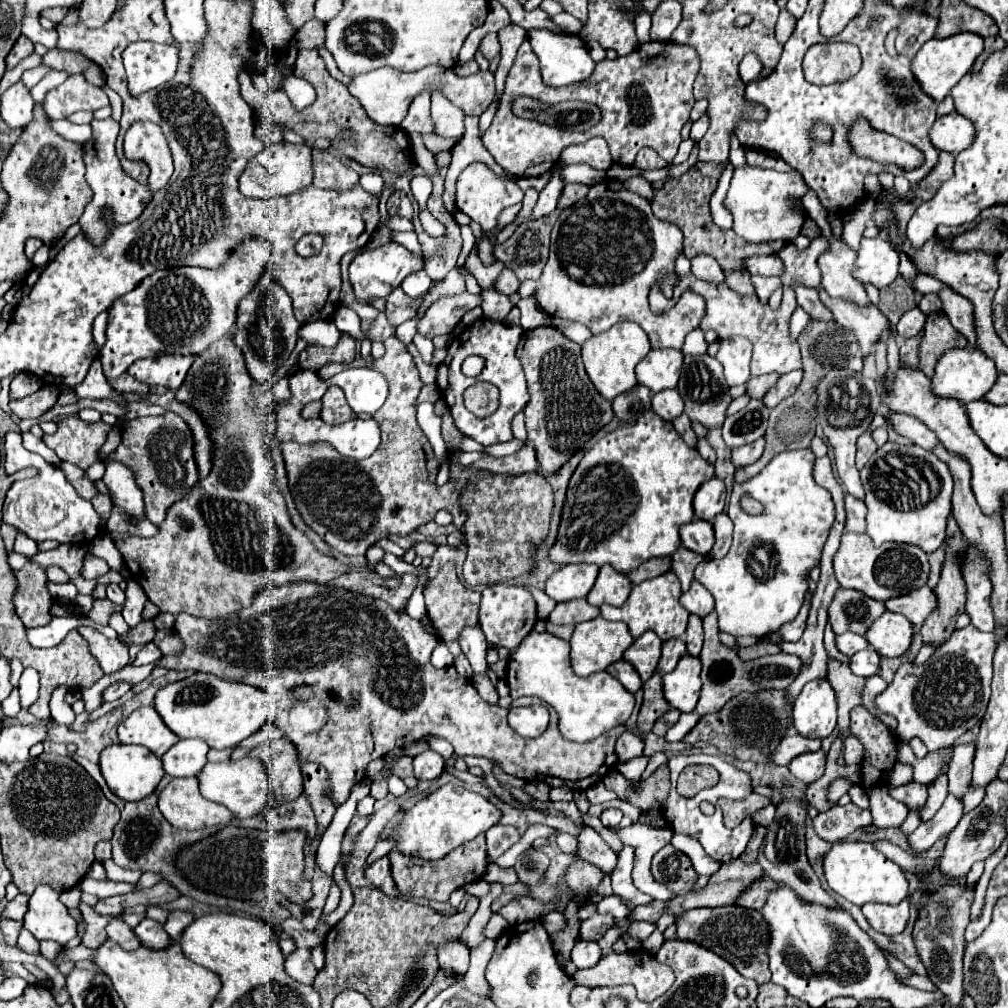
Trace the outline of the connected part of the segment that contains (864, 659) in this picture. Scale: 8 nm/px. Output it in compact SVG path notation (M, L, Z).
M865 649L865 651L859 651L851 657L849 661L849 667L855 675L859 673L865 673L861 677L873 677L879 673L879 665L881 665L881 657L879 653L875 653L873 649Z

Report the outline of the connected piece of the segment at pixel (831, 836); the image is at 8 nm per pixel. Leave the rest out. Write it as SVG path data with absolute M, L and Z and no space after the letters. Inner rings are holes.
M853 803L841 807L835 805L825 813L819 813L813 819L813 829L815 833L831 843L837 843L839 839L847 837L851 831L855 831L857 827L867 827L871 825L871 811L869 809L861 809Z

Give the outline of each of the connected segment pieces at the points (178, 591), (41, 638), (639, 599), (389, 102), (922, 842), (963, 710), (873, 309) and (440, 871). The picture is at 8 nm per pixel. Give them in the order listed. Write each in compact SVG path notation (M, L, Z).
M235 331L227 333L227 337L215 341L207 353L199 353L181 389L175 393L177 401L197 407L205 421L213 427L217 449L211 475L201 479L183 501L175 503L167 511L167 517L159 525L159 533L155 537L127 537L125 541L117 543L125 557L131 579L143 587L147 599L155 603L161 613L189 613L205 619L219 619L249 607L255 595L271 585L297 581L315 581L323 585L347 569L333 557L319 553L313 543L289 521L285 499L275 485L273 461L263 453L267 433L265 423L259 421L253 413L247 413L247 403L251 399L249 389L253 381L247 373L247 367L243 365L243 353L239 353L233 335Z
M69 615L69 617L55 617L45 627L27 627L27 639L33 647L47 649L47 647L59 645L71 629L80 626L90 626L104 633L108 638L117 638L116 631L108 625L103 627L83 616Z
M667 571L655 579L643 581L639 585L635 585L631 589L629 599L621 605L621 607L613 607L613 605L603 605L601 607L601 617L607 621L623 621L627 623L631 635L637 639L641 637L645 631L655 631L659 635L661 641L673 639L673 637L681 637L685 633L687 627L687 609L681 607L679 603L679 595L681 595L681 585L679 579L675 577L675 573Z
M429 65L427 69L421 69L415 73L403 73L391 67L381 67L371 73L353 77L353 81L349 83L349 93L357 97L359 103L365 107L367 115L381 125L399 125L405 119L411 101L423 91L441 91L443 95L447 95L447 99L453 105L463 109L467 115L481 115L493 101L495 79L493 79L493 73L489 71L477 71L475 75L459 77L457 73L453 73L453 69Z
M951 793L947 795L943 807L929 819L923 821L911 835L909 835L909 843L915 851L927 851L937 839L941 839L943 835L949 835L955 825L959 823L959 819L963 817L963 801L955 799Z
M967 625L963 629L957 629L941 647L931 655L931 659L915 667L913 663L905 663L895 673L895 679L889 683L889 687L875 697L875 707L881 709L881 713L893 715L899 721L899 737L909 741L911 737L919 737L929 751L937 751L941 747L951 747L959 735L963 735L967 729L971 729L975 723L983 719L983 713L987 711L987 701L991 697L991 657L995 653L995 635L983 633L975 629L973 625Z
M819 289L821 301L833 311L835 321L855 333L863 359L869 357L869 351L873 345L877 345L885 335L891 333L891 323L882 311L875 305L859 307L845 299L831 299L823 289Z
M485 835L475 837L475 841L469 841L467 845L461 845L457 851L451 851L445 859L441 861L425 861L421 857L407 857L393 849L389 855L391 861L391 873L393 881L399 889L401 895L409 897L425 897L433 901L449 901L449 895L463 887L465 883L473 883L483 879L487 873L487 845L485 845Z

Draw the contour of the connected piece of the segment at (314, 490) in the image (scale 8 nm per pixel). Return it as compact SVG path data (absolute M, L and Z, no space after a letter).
M389 337L381 359L365 363L357 357L349 367L373 367L389 383L387 401L373 415L381 425L381 445L369 459L355 461L343 457L327 443L283 443L281 453L291 485L289 489L303 521L331 549L343 555L365 555L367 547L383 537L393 533L407 535L432 520L439 509L447 509L453 517L453 525L461 527L465 523L465 513L459 507L459 491L467 479L461 477L459 481L447 481L447 485L435 487L439 465L415 417L415 399L423 383L411 353L397 337Z

